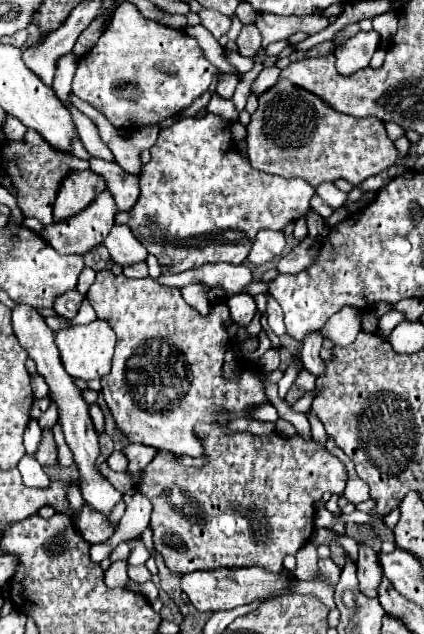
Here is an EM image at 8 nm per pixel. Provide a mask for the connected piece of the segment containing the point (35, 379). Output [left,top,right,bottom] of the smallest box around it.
[32,374,48,398]

